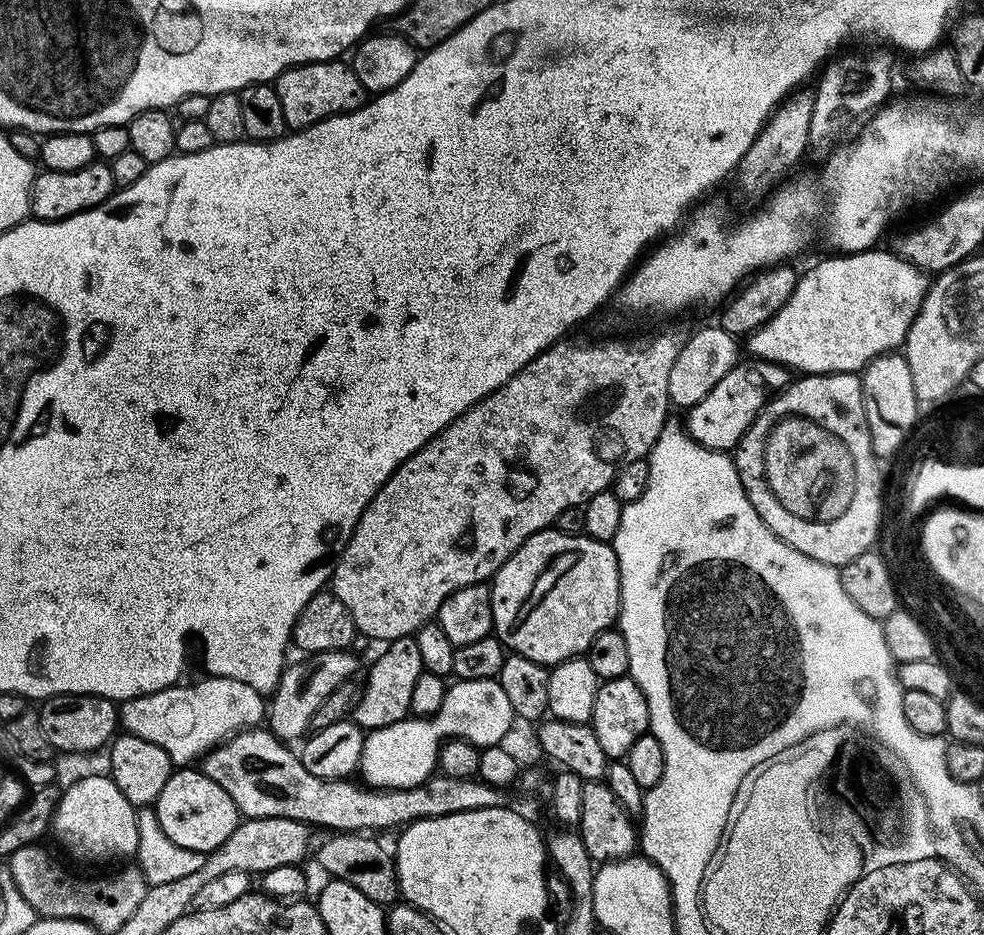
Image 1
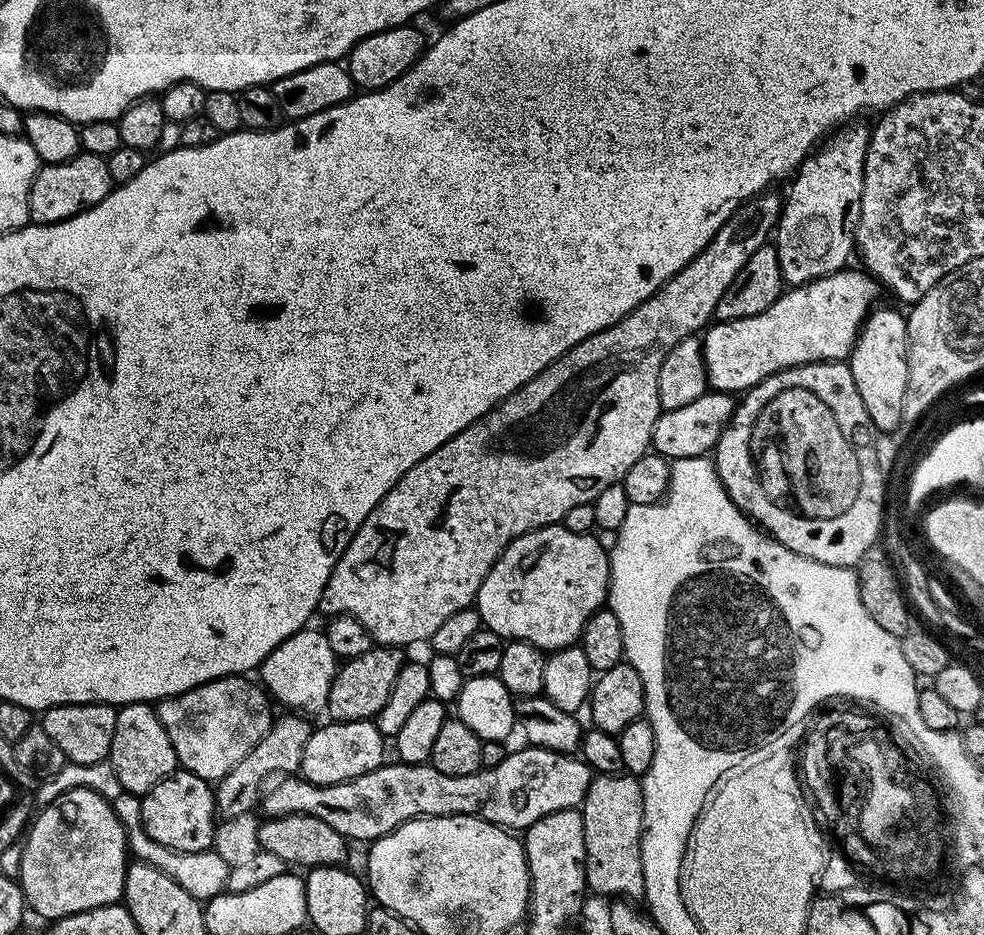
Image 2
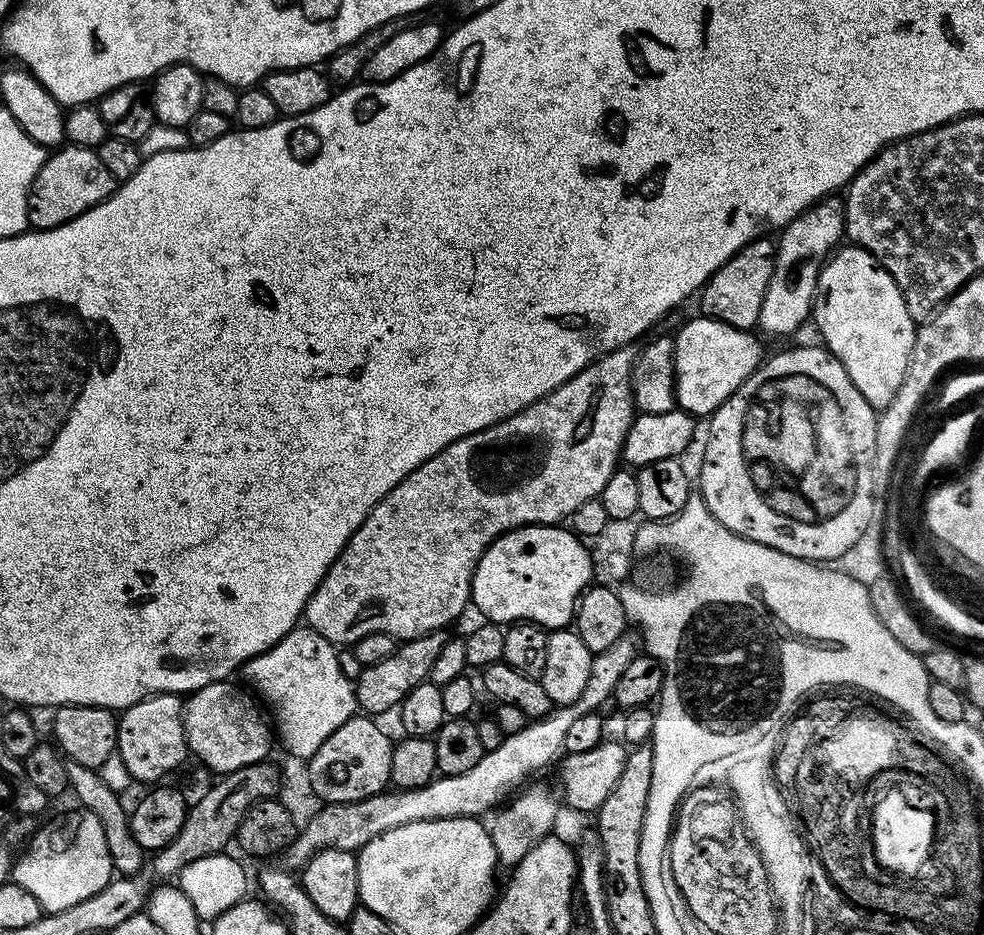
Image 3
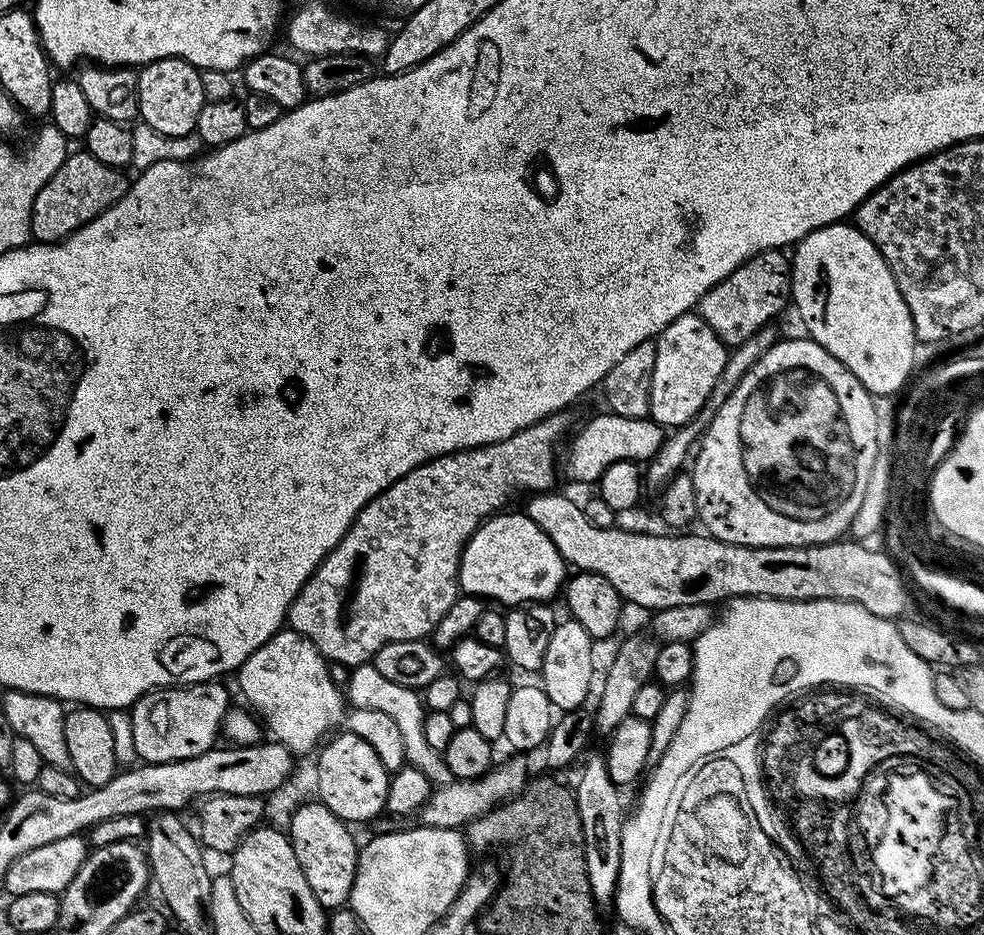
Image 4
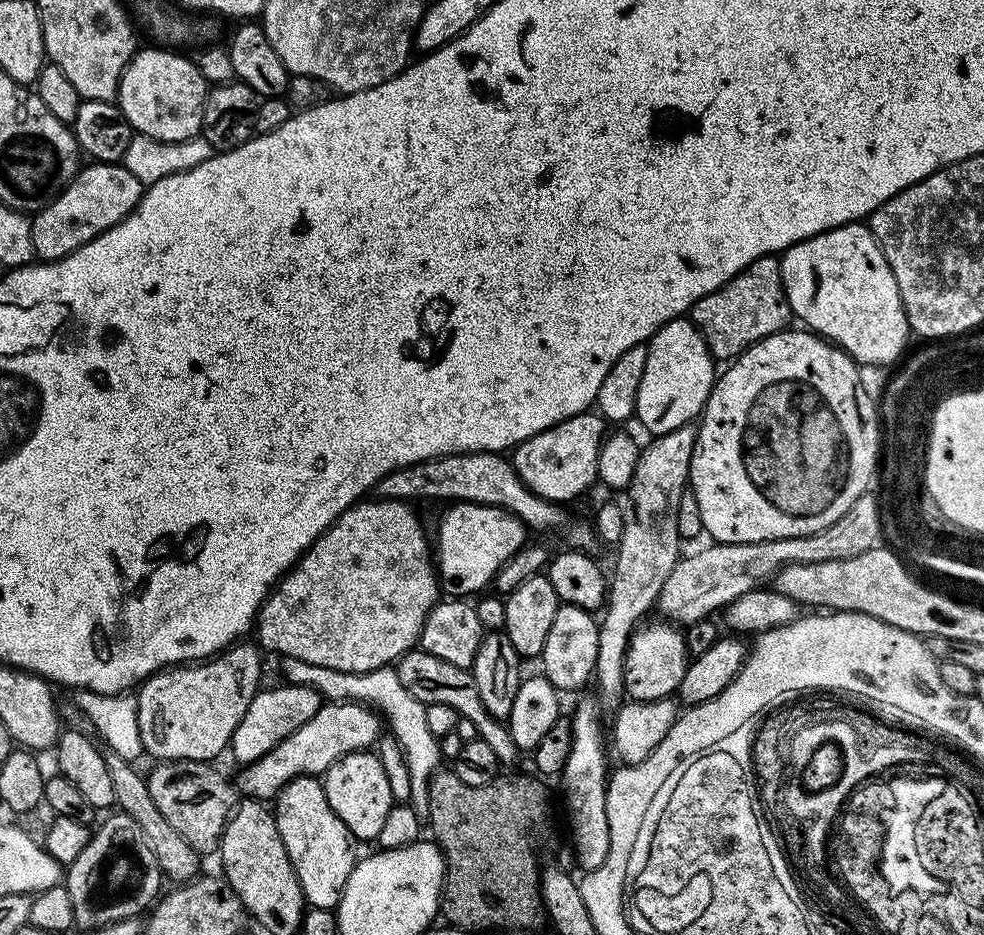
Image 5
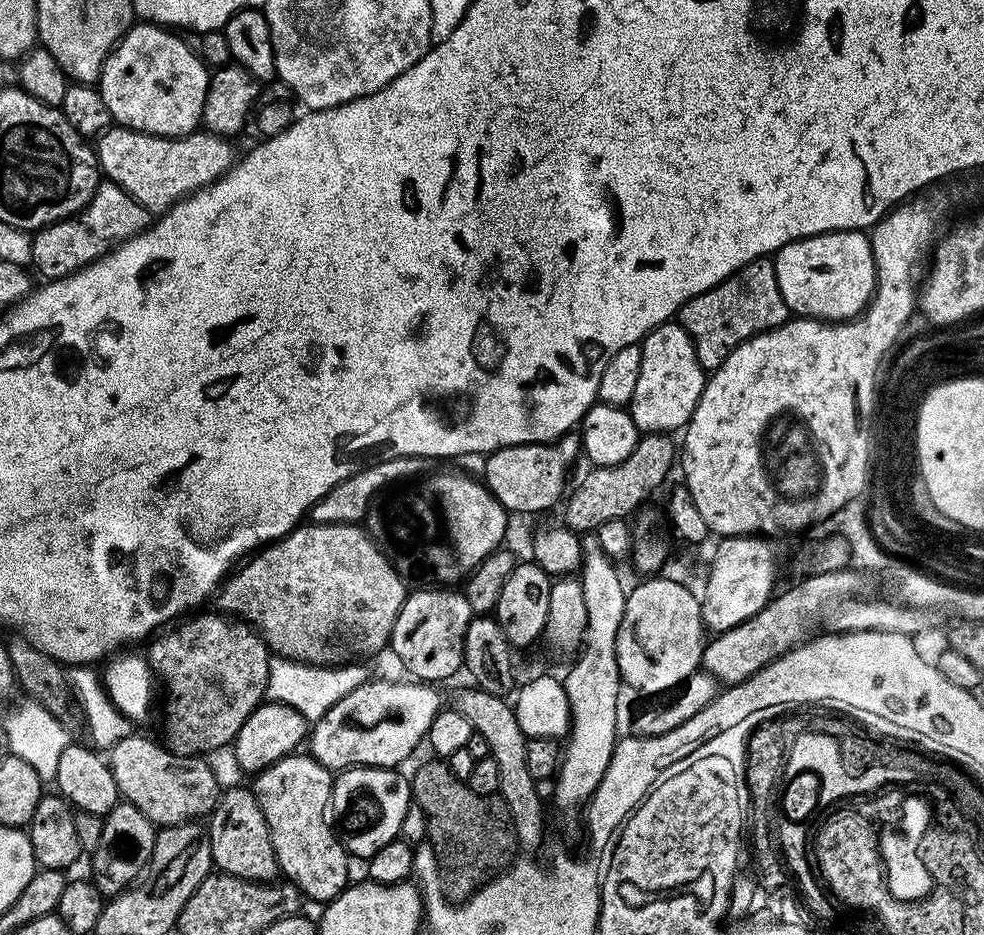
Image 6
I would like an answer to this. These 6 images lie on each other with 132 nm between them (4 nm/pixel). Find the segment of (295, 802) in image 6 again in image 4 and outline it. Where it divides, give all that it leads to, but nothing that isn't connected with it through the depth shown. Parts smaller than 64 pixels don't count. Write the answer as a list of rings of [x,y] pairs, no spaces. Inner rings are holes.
[[[319,802],[302,805],[293,814],[292,825],[286,828],[298,858],[298,866],[302,866],[302,874],[306,874],[310,890],[314,890],[314,898],[318,898],[326,910],[343,908],[352,899],[358,843],[352,837],[351,830],[345,821],[339,820],[326,805]]]

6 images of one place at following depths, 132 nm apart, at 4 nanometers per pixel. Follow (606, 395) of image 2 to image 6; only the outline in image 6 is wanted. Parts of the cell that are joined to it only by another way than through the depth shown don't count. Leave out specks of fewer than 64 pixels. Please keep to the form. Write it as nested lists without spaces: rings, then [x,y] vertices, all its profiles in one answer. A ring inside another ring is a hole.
[[[301,523],[291,534],[267,545],[248,562],[241,572],[233,571],[225,579],[215,607],[263,633],[275,655],[288,656],[297,652],[298,660],[305,662],[315,661],[316,652],[326,651],[332,640],[340,640],[342,647],[353,648],[356,652],[380,652],[383,648],[385,651],[392,639],[394,622],[398,622],[404,600],[410,595],[410,588],[396,573],[392,565],[395,563],[387,551],[373,540],[371,531],[360,524]]]

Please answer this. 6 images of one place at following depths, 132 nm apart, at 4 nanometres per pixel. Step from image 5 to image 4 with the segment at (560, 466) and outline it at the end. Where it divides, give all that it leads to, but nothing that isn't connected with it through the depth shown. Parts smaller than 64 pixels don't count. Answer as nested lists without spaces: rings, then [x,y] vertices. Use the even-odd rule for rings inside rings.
[[[611,414],[592,416],[571,437],[572,445],[568,448],[568,472],[580,484],[595,485],[600,476],[610,466],[619,460],[634,460],[648,462],[658,454],[666,437],[665,429],[655,420],[645,418],[622,418]]]

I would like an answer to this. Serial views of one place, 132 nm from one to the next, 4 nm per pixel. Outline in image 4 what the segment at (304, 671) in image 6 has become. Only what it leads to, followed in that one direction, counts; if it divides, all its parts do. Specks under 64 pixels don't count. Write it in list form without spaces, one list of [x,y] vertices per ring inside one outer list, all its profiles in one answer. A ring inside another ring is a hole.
[[[370,662],[355,665],[351,672],[352,677],[348,680],[348,688],[346,687],[347,703],[352,708],[378,710],[379,713],[388,714],[392,721],[395,721],[395,725],[398,726],[399,733],[402,734],[407,763],[413,768],[422,770],[422,774],[426,774],[426,778],[434,786],[449,784],[454,777],[450,774],[448,767],[445,766],[443,755],[436,752],[434,746],[430,746],[426,742],[426,733],[424,733],[426,709],[421,693],[417,689],[408,688],[404,684],[390,682],[390,678],[378,674],[378,670]]]

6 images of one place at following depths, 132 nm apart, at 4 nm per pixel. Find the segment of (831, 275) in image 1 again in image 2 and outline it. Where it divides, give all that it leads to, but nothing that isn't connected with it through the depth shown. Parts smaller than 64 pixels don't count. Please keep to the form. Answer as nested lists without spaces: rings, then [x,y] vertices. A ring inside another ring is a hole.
[[[841,270],[812,280],[809,284],[789,287],[776,299],[774,306],[762,310],[762,314],[754,314],[754,318],[713,323],[702,336],[704,372],[708,376],[709,389],[729,394],[743,394],[774,373],[785,372],[788,368],[797,368],[803,364],[847,361],[851,357],[860,329],[873,311],[872,303],[875,302],[876,295],[882,292],[881,285],[867,271],[848,271]]]

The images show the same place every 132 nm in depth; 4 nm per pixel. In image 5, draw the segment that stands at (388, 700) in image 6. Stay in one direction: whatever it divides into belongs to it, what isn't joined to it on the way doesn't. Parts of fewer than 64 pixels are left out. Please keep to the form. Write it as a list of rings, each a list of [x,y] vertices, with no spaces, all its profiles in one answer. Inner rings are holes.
[[[324,702],[305,725],[278,742],[260,760],[245,764],[234,776],[234,783],[245,797],[261,802],[280,795],[290,781],[299,776],[323,777],[324,771],[346,754],[371,749],[381,739],[382,720],[369,705],[355,702]]]

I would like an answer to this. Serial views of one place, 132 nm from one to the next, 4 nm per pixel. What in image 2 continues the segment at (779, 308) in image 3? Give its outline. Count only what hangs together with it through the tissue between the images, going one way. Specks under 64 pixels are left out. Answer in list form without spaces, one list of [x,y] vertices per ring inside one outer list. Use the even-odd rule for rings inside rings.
[[[849,122],[831,133],[812,155],[803,160],[787,185],[788,196],[786,192],[780,209],[780,221],[776,224],[774,233],[780,277],[784,279],[785,285],[809,284],[812,280],[841,271],[851,256],[853,259],[858,214],[862,210],[862,178],[866,150],[872,140],[872,128],[860,123]]]

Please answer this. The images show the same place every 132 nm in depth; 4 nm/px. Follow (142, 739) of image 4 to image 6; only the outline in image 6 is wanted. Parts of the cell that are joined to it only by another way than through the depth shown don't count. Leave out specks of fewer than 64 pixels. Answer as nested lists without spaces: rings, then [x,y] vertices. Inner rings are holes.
[[[203,612],[169,627],[160,634],[165,636],[157,635],[150,651],[168,695],[168,728],[178,743],[196,754],[233,743],[242,724],[265,699],[270,659],[267,639],[251,624],[228,614]]]

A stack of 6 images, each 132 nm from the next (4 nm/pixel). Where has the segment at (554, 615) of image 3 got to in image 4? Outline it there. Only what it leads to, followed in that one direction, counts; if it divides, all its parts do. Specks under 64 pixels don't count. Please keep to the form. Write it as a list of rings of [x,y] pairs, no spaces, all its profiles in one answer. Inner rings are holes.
[[[508,511],[488,517],[468,539],[460,559],[459,591],[488,602],[497,600],[507,606],[551,601],[551,596],[555,592],[557,595],[566,583],[566,565],[562,554],[558,554],[558,546],[542,534],[527,514]]]

